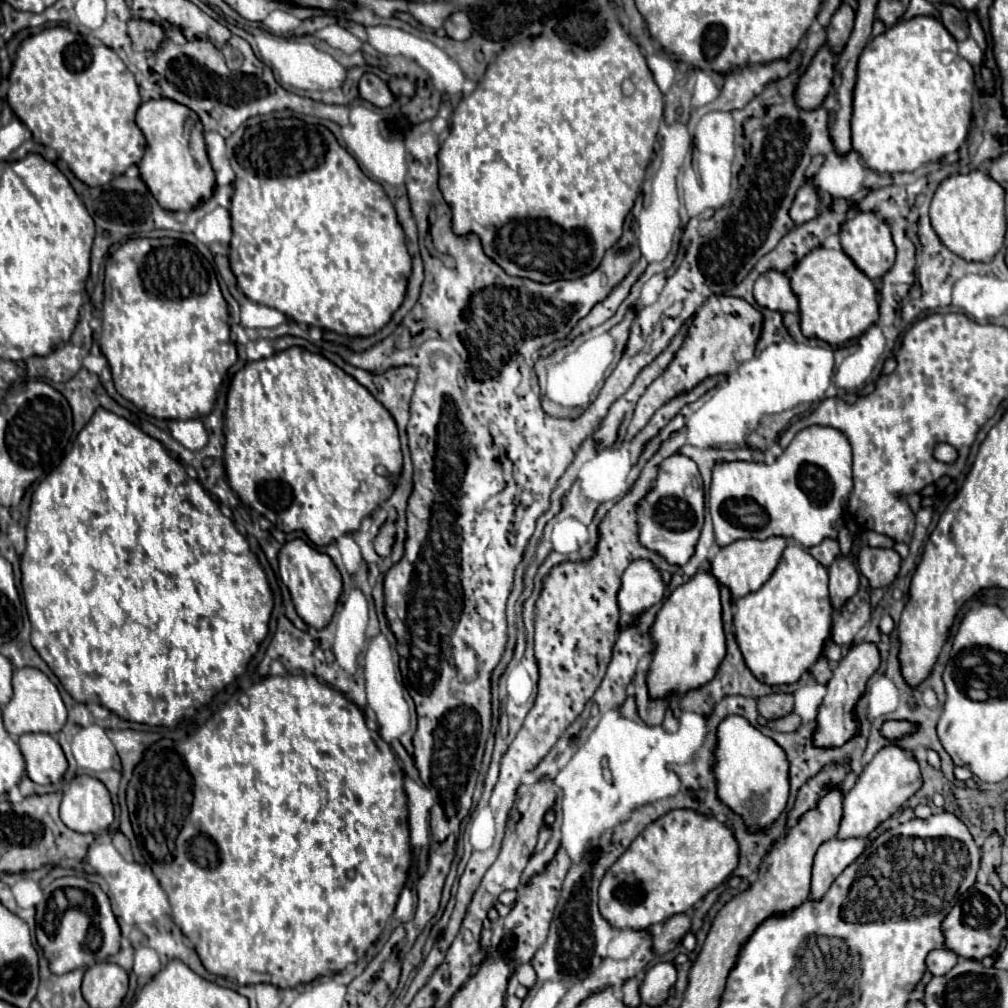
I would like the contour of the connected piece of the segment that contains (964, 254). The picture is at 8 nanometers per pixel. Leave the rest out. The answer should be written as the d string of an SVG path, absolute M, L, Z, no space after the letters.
M981 169L945 179L933 195L929 215L941 243L965 261L989 263L1003 245L1007 231L1005 191Z

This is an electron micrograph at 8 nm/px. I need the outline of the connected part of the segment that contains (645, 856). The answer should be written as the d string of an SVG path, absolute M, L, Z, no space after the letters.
M673 809L647 825L627 847L627 851L607 869L599 885L599 909L603 917L617 929L649 929L653 923L663 923L671 915L687 913L705 897L705 893L725 883L737 865L739 843L725 823L693 809Z

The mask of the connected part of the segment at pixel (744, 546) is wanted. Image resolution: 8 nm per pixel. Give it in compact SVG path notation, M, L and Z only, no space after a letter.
M769 537L769 539L739 539L733 541L725 547L721 547L721 551L715 555L715 559L711 561L711 573L717 577L717 581L721 585L727 585L731 589L733 599L739 599L747 593L753 593L755 589L759 589L767 577L771 577L773 569L777 567L781 553L787 545L785 537Z

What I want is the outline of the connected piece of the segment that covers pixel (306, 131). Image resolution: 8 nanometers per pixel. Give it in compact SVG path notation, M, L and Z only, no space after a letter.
M293 117L269 119L245 129L231 165L237 181L229 209L233 221L229 261L239 289L251 301L279 309L297 323L349 337L367 337L387 325L391 313L403 301L411 273L405 235L383 187L359 169L333 133L327 127L309 125Z

